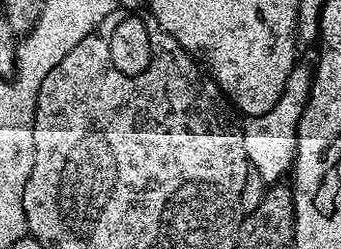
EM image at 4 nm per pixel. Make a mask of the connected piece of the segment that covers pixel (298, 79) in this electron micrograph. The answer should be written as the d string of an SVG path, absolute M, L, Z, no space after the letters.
M295 65L292 73L288 73L288 81L284 85L284 93L280 93L280 101L268 109L268 113L249 116L242 127L244 137L244 153L248 157L252 170L260 173L267 185L277 184L287 178L294 165L294 154L298 148L298 126L304 113L307 101L310 100L310 84L312 71L308 66Z

